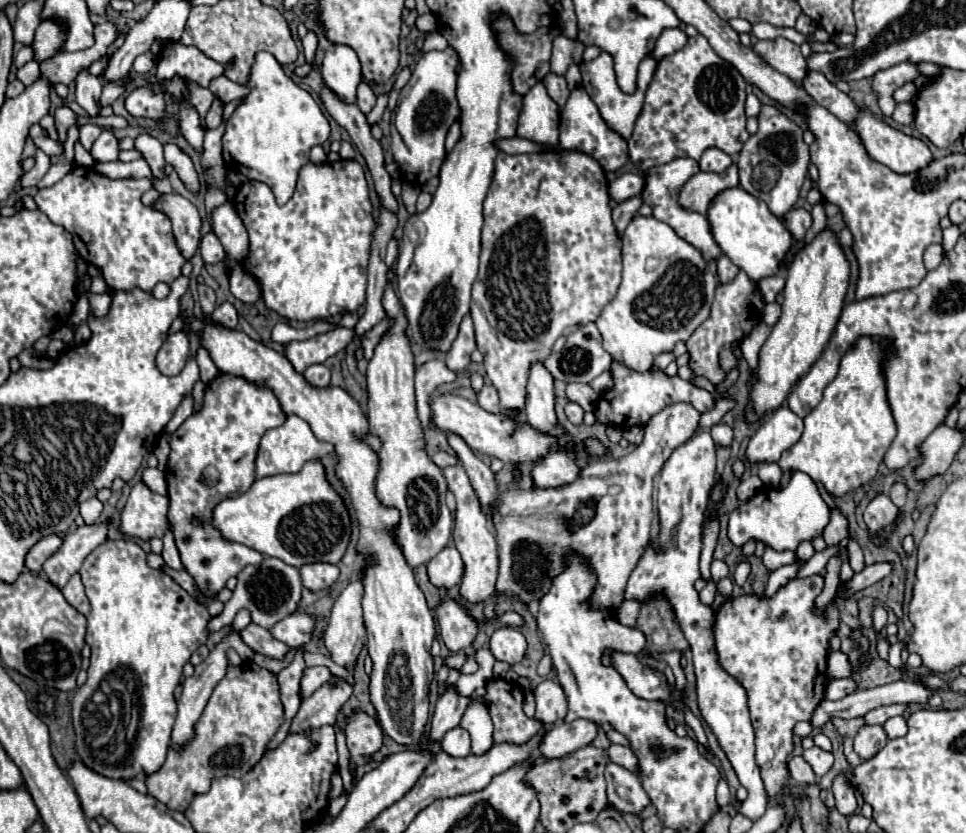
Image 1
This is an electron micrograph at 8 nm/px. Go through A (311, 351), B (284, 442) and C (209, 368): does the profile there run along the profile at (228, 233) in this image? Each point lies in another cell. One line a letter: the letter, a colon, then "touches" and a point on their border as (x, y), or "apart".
A: apart
B: apart
C: apart

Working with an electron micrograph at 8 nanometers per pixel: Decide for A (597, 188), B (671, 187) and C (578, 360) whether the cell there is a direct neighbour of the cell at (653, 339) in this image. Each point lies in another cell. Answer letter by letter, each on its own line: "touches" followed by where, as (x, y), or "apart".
A: touches (619, 283)
B: touches (681, 236)
C: touches (602, 341)

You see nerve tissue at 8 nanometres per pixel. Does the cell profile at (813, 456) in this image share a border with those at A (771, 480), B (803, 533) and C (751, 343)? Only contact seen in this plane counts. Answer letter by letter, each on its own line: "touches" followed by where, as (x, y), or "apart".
A: touches (781, 472)
B: touches (799, 470)
C: apart

